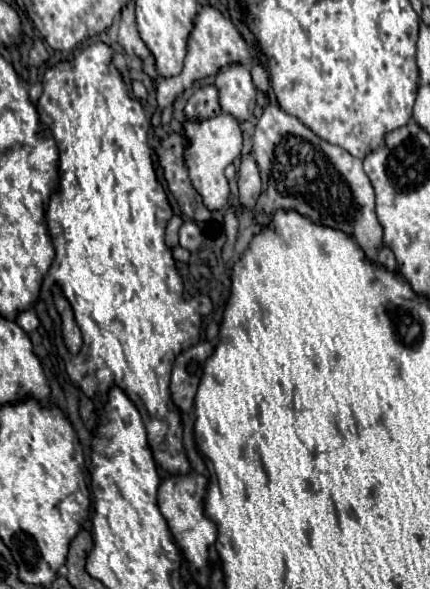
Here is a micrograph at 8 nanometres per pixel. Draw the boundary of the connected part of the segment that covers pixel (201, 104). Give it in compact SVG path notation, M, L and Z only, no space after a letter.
M213 85L197 89L185 105L185 119L189 121L205 121L217 117L219 113L219 95Z

